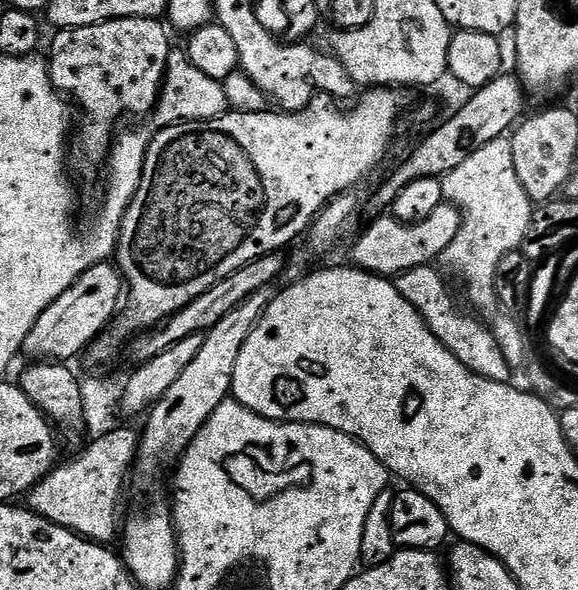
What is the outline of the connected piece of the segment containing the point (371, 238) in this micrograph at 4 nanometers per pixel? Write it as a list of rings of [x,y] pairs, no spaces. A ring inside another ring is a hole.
[[[448,201],[441,203],[439,209],[427,217],[427,221],[401,223],[392,217],[377,217],[354,241],[352,266],[382,277],[396,277],[416,267],[428,267],[440,260],[451,241],[455,241],[455,233],[459,233],[460,228],[461,213]]]

